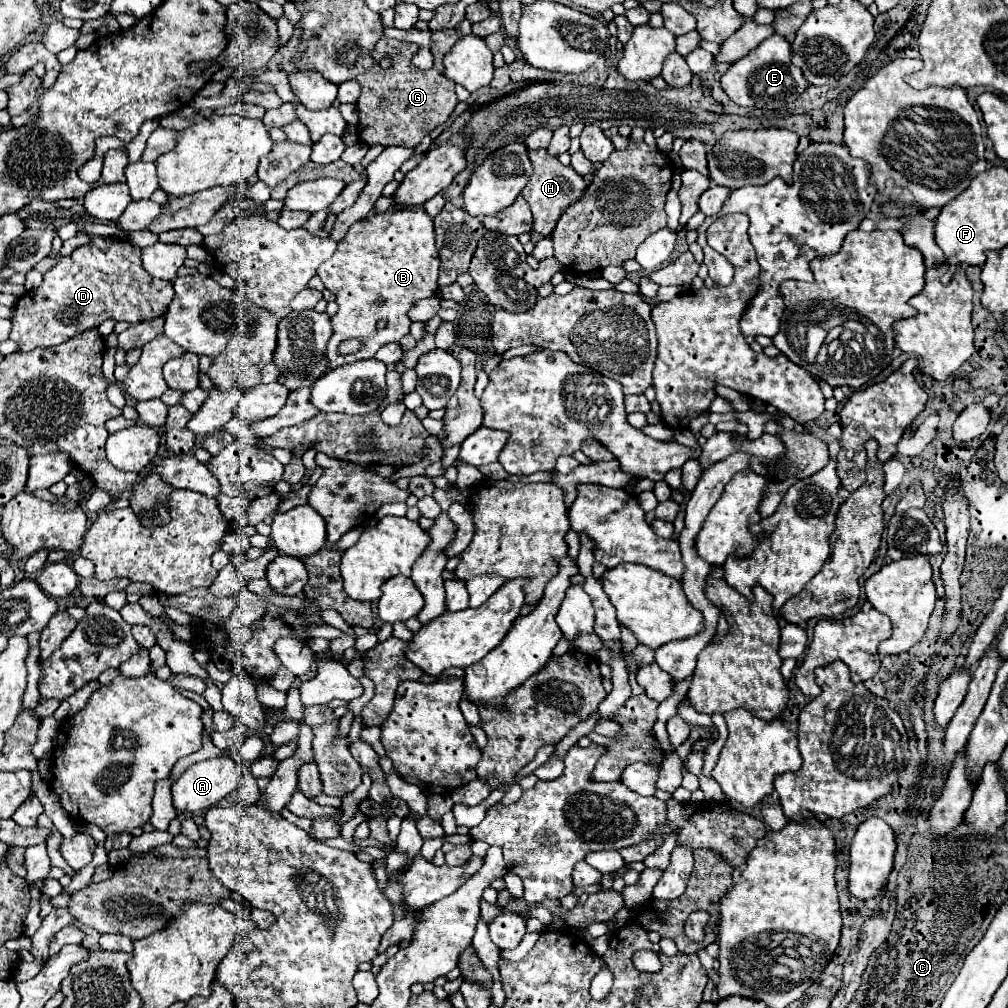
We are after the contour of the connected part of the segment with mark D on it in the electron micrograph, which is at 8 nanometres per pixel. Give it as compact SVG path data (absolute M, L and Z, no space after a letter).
M94 237L94 243L74 249L70 255L60 257L60 261L44 273L44 279L38 289L26 291L14 305L12 315L12 333L10 339L18 343L18 351L32 351L36 347L60 345L66 339L82 333L86 329L98 327L106 319L114 321L148 321L166 313L168 303L172 301L172 283L150 277L140 267L140 249L128 241L118 241L112 237Z

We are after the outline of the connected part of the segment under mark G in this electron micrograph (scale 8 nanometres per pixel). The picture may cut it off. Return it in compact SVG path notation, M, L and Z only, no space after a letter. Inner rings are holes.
M444 29L444 31L432 31L432 43L440 45L434 47L434 67L428 71L416 69L410 59L416 53L418 45L416 43L402 43L396 39L386 39L382 37L374 51L372 59L374 65L366 69L364 73L356 75L356 81L362 87L362 93L358 97L358 111L360 111L360 125L358 125L358 135L360 141L366 143L368 147L372 145L400 145L400 147L416 147L430 131L436 127L444 125L454 111L458 99L454 93L454 83L444 77L444 65L442 57L444 51L452 49L452 45L458 41L458 31L456 29ZM384 57L390 57L392 67L382 69L380 61Z

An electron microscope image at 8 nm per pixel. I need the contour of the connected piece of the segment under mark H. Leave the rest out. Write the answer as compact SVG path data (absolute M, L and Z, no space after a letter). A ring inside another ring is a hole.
M536 149L536 151L528 151L528 157L532 161L532 167L534 167L534 173L530 175L528 179L528 185L524 187L522 195L524 199L528 201L530 205L530 211L532 211L532 229L540 235L550 235L552 229L556 227L556 221L560 217L560 209L564 205L570 205L570 203L576 203L584 191L586 191L586 183L584 179L572 169L572 167L566 167L562 165L556 157L548 155L546 149Z

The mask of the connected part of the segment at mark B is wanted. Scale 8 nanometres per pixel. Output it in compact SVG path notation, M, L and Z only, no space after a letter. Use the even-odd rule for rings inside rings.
M392 209L354 223L344 241L338 243L336 253L318 267L318 277L326 289L336 295L340 307L332 317L334 333L326 349L328 369L372 359L382 345L400 341L408 335L412 321L406 311L416 301L438 293L438 267L440 259L434 245L434 223L424 209ZM378 297L386 299L386 303L376 305ZM378 321L386 321L386 329L380 331L376 327ZM348 339L358 339L362 349L350 355L338 353L340 343Z

